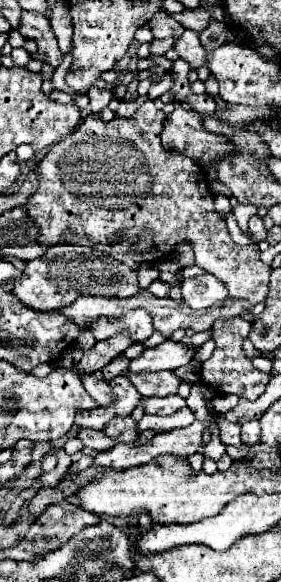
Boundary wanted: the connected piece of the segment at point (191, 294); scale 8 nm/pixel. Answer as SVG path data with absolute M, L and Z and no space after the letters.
M212 274L185 279L182 283L182 293L184 302L194 310L218 306L218 302L224 302L228 298L226 288Z

